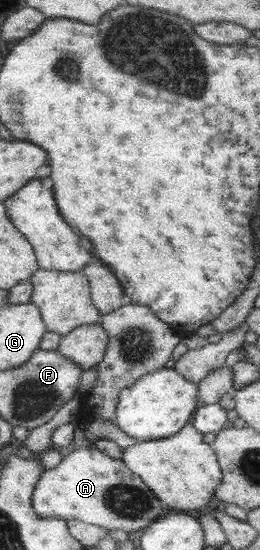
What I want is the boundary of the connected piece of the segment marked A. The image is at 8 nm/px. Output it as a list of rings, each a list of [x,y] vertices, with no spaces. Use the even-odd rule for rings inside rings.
[[[95,442],[89,447],[76,447],[52,469],[42,472],[34,490],[34,509],[43,518],[60,518],[61,520],[81,520],[109,530],[123,530],[126,533],[137,532],[151,526],[163,514],[165,503],[157,496],[142,479],[135,474],[122,458],[109,456],[99,450]]]

